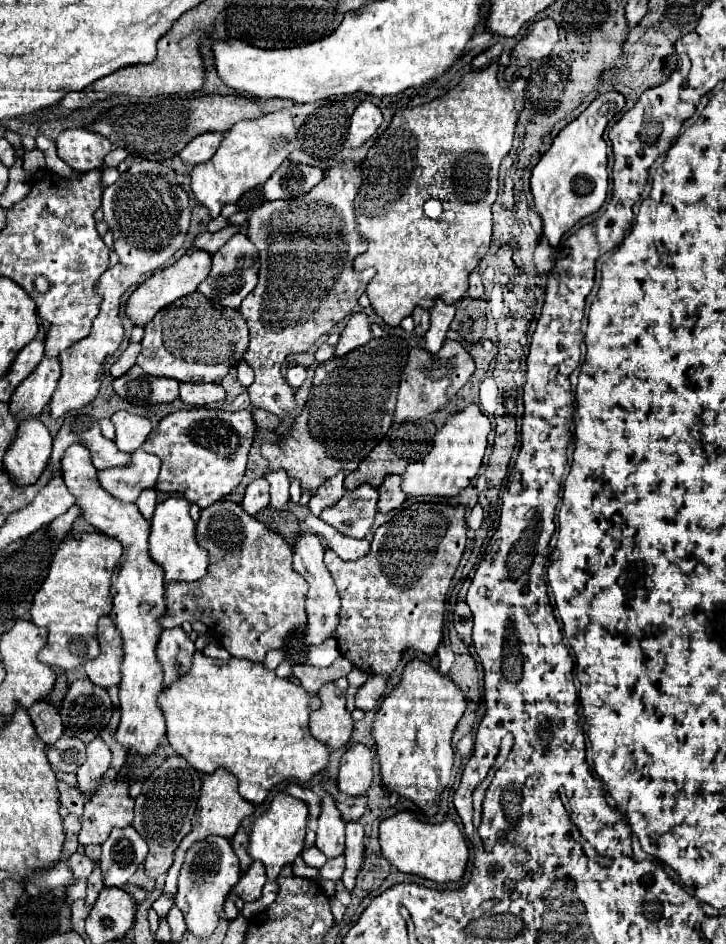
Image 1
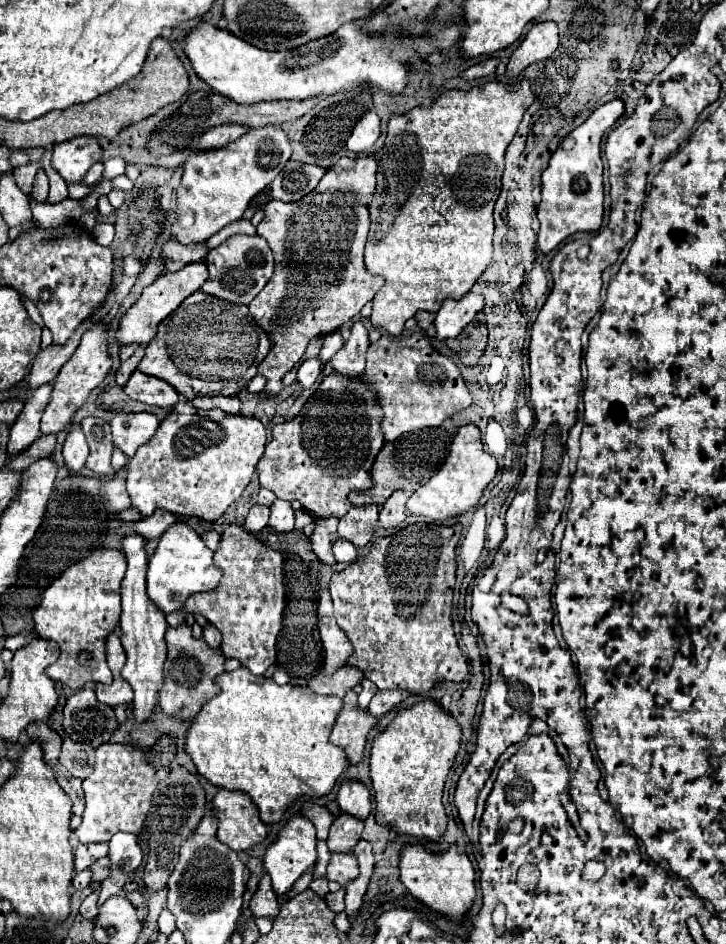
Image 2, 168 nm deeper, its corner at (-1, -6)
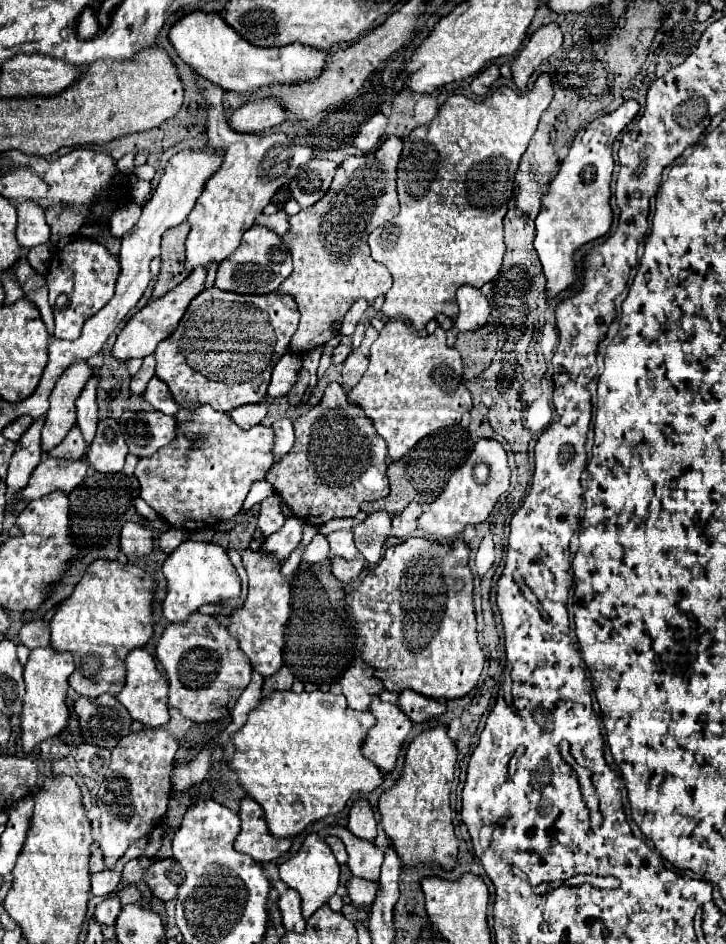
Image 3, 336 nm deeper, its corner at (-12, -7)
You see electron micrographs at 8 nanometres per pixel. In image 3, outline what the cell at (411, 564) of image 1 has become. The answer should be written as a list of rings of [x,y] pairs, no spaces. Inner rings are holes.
[[[411,537],[401,545],[385,549],[385,555],[375,569],[369,571],[357,591],[351,593],[347,613],[353,617],[361,659],[373,667],[373,675],[383,681],[387,691],[413,689],[423,697],[449,701],[465,697],[477,685],[485,665],[485,655],[477,643],[473,575],[469,569],[469,547],[463,541],[441,545]]]

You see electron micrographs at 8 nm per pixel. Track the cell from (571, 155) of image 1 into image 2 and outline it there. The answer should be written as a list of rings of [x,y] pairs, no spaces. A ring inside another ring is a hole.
[[[610,100],[598,106],[584,124],[574,128],[568,136],[574,140],[572,148],[558,148],[548,168],[542,172],[542,202],[536,208],[536,216],[540,220],[538,232],[538,250],[548,254],[558,244],[562,244],[568,236],[576,232],[592,232],[602,226],[602,202],[604,202],[604,184],[602,184],[602,156],[600,142],[608,128],[612,128],[618,118],[624,114],[622,100]]]

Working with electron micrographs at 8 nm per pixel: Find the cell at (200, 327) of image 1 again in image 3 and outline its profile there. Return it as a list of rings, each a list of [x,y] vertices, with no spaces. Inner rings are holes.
[[[217,287],[205,289],[191,301],[173,335],[157,345],[155,377],[165,381],[173,399],[191,413],[201,405],[211,405],[219,413],[229,413],[247,403],[261,403],[267,395],[271,371],[287,351],[297,323],[295,299],[279,289],[267,295],[237,295]]]

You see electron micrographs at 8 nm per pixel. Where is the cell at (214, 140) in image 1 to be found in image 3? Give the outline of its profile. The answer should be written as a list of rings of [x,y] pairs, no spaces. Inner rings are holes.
[[[265,97],[265,99],[247,101],[239,109],[235,109],[229,119],[229,125],[237,133],[253,133],[281,125],[287,119],[289,119],[287,109],[277,99]]]

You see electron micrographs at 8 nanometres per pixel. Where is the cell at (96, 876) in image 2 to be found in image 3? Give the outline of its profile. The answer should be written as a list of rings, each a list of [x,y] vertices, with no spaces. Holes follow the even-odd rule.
[[[159,859],[149,867],[141,867],[138,860],[130,860],[121,873],[122,879],[131,884],[147,883],[151,893],[161,901],[177,897],[179,885],[185,881],[185,871],[175,859]]]

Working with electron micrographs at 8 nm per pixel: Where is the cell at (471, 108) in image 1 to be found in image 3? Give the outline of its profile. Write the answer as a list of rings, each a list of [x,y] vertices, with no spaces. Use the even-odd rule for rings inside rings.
[[[541,73],[535,81],[535,87],[523,95],[515,93],[509,87],[499,87],[493,95],[479,103],[463,95],[451,95],[441,105],[437,117],[429,125],[417,127],[411,133],[409,141],[403,147],[397,169],[397,191],[401,209],[393,217],[393,221],[383,227],[383,231],[373,231],[369,235],[371,257],[377,263],[385,265],[393,277],[393,285],[387,291],[385,303],[381,307],[381,311],[389,319],[405,317],[413,325],[413,329],[421,331],[437,313],[445,313],[447,317],[455,317],[459,313],[455,291],[461,285],[483,287],[485,283],[495,279],[505,255],[503,217],[507,213],[507,201],[513,193],[513,177],[519,159],[537,129],[541,113],[549,107],[551,99],[551,75]],[[405,191],[429,193],[421,193],[421,197],[417,197],[421,205],[413,205],[413,209],[405,213]]]

